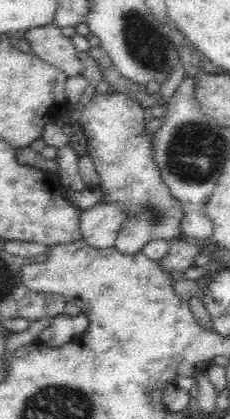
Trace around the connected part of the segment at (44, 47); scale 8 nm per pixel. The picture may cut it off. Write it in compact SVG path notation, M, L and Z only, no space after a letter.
M52 23L27 29L23 38L30 44L33 53L43 62L54 66L69 76L81 75L83 65L77 56L77 49L61 33L61 27Z

